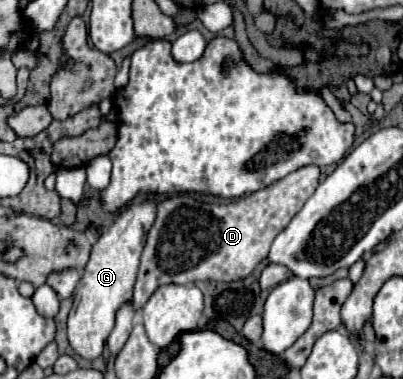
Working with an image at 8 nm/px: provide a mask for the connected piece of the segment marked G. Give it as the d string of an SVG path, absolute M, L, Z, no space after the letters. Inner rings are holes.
M147 200L141 204L131 204L115 216L113 224L103 230L99 240L91 248L91 258L85 266L85 274L75 290L73 308L67 320L67 338L75 354L85 360L95 360L103 354L105 342L113 330L117 310L131 300L133 284L139 268L139 256L145 244L145 226L155 222L155 202Z

